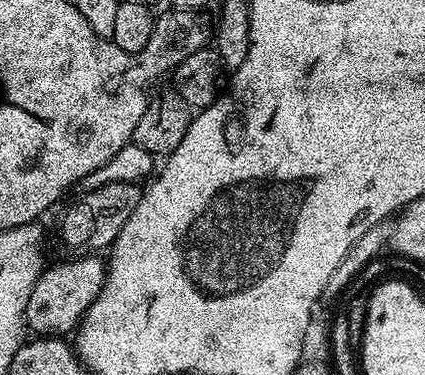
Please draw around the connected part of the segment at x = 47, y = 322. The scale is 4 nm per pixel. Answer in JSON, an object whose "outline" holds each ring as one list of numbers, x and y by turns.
{"outline":[[88,253,83,257,72,257,69,263,56,263,53,267,45,266,36,283,30,289,30,301,26,301,24,321,27,330,36,337,64,337,80,325,80,318,88,311,89,305,102,289,106,274,106,263,99,254]]}

